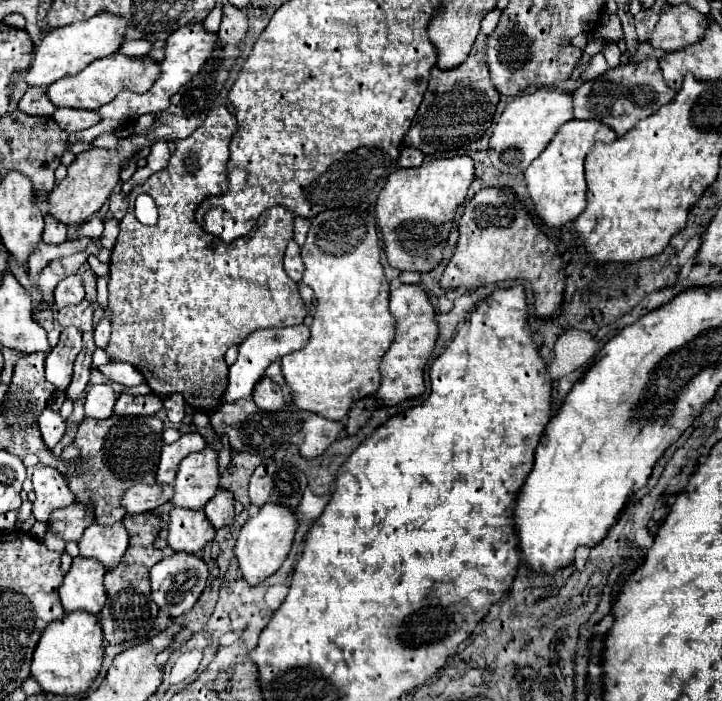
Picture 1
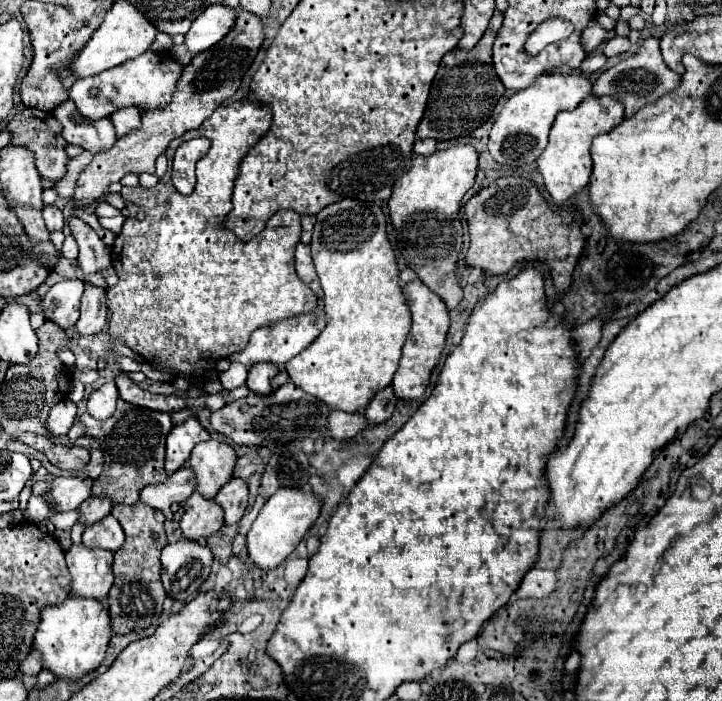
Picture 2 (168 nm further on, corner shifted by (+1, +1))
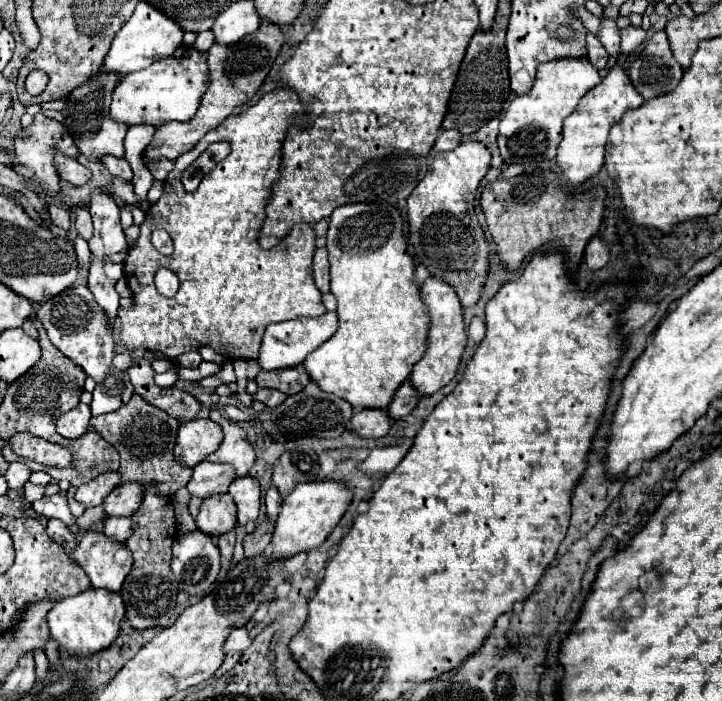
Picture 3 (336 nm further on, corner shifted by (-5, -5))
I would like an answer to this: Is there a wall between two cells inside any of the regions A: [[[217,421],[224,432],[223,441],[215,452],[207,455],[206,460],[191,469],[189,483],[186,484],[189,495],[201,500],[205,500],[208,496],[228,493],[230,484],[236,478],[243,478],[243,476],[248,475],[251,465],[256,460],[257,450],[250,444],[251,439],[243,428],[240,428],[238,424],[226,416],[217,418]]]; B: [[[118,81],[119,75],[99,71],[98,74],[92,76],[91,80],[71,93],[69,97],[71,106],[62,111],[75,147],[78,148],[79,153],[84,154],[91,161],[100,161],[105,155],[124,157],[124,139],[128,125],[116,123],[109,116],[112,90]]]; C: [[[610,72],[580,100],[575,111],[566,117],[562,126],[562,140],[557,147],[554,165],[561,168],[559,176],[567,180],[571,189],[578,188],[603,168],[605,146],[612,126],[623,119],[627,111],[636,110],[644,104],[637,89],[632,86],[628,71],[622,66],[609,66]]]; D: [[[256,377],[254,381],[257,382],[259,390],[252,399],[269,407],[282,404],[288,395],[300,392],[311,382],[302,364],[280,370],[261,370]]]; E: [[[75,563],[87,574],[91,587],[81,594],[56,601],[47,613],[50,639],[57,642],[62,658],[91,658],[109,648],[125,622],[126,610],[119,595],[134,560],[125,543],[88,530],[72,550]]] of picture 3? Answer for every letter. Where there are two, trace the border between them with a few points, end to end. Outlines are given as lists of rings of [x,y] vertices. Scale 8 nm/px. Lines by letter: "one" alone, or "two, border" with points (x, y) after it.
A: two, border (206, 460), (229, 464), (234, 469), (236, 477)
B: one
C: one
D: two, border (259, 388), (278, 389), (288, 394)
E: two, border (90, 587), (104, 589), (118, 592)

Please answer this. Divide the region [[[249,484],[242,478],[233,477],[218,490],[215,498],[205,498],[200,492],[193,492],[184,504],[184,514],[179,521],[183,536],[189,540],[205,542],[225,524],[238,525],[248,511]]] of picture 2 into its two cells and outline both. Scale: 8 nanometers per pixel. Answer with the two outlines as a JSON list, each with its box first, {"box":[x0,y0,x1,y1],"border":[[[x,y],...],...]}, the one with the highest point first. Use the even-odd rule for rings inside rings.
[{"box":[214,477,249,525],"border":[[[233,477],[218,490],[214,499],[224,510],[225,524],[238,525],[248,511],[249,488],[247,481]]]},{"box":[179,492,225,542],"border":[[[193,492],[184,504],[184,514],[179,521],[183,536],[189,540],[205,542],[225,525],[224,510],[213,498],[205,498],[200,492]]]}]

